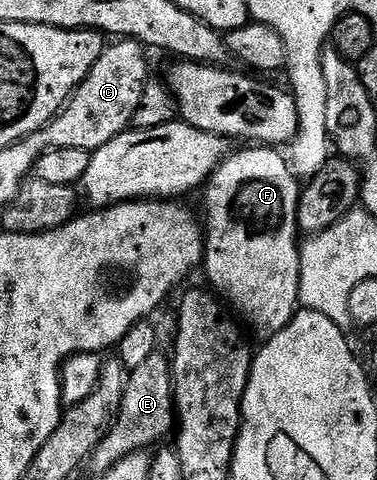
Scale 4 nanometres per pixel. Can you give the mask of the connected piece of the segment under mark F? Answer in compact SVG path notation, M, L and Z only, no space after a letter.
M245 146L242 152L234 151L226 156L218 168L209 177L204 185L203 193L205 192L205 216L203 215L203 237L205 240L205 255L203 257L203 269L205 268L205 276L214 284L212 287L226 301L230 300L259 331L265 332L266 337L274 336L279 330L283 330L293 321L293 317L299 311L299 282L301 281L301 250L293 252L294 246L299 244L299 229L297 226L298 202L300 200L301 184L293 169L288 162L288 159L279 154L276 149L269 146Z

